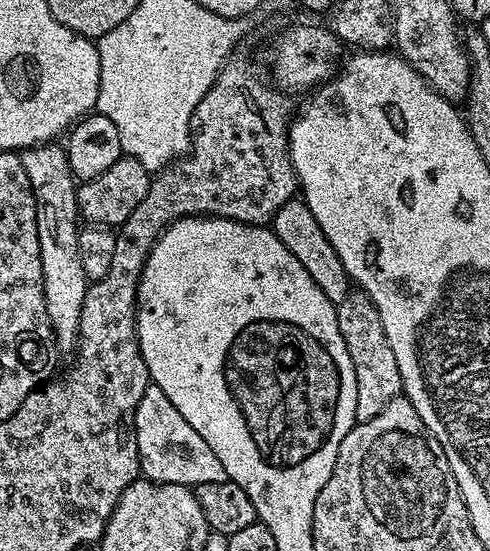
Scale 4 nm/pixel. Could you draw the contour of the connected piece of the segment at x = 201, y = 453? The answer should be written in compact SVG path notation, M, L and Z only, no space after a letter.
M151 383L143 391L143 397L139 399L137 409L131 418L131 437L137 442L139 473L146 481L155 481L158 485L196 487L203 483L219 483L226 480L223 463L219 463L219 459L215 459L215 451L211 451L211 447L207 447L207 443L203 443L203 435L199 435L199 431L195 431L195 427L191 427L191 423L187 423L187 419L183 419L183 415L179 415L179 411L175 411L175 403L171 403L171 399L167 399L167 395L163 395L163 391L158 385Z

